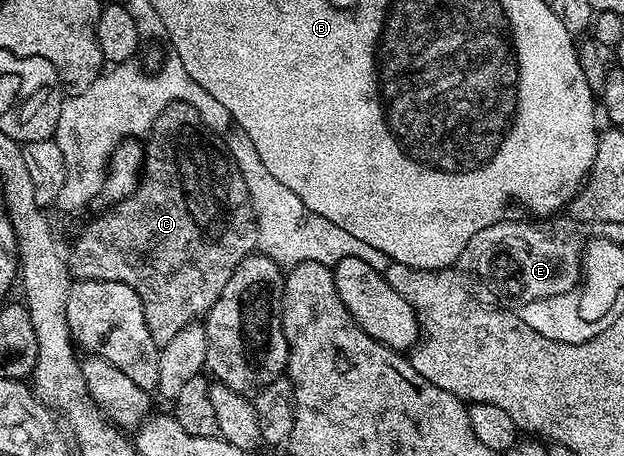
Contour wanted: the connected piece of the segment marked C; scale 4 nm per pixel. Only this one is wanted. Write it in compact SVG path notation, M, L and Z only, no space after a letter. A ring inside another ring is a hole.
M171 102L158 116L156 123L146 138L144 146L144 169L140 176L140 184L136 191L121 202L113 202L107 207L105 214L100 214L96 222L92 222L76 238L72 251L67 251L66 261L68 272L78 282L117 282L134 288L138 300L142 300L142 308L146 316L146 328L150 328L150 336L154 336L157 346L163 348L165 344L174 340L182 328L193 325L195 314L203 315L211 310L218 300L222 288L226 288L226 280L240 267L242 260L257 249L256 241L256 213L252 207L252 197L246 188L246 180L242 180L242 172L238 172L238 164L230 156L225 139L215 130L211 130L202 120L202 116L189 102Z

